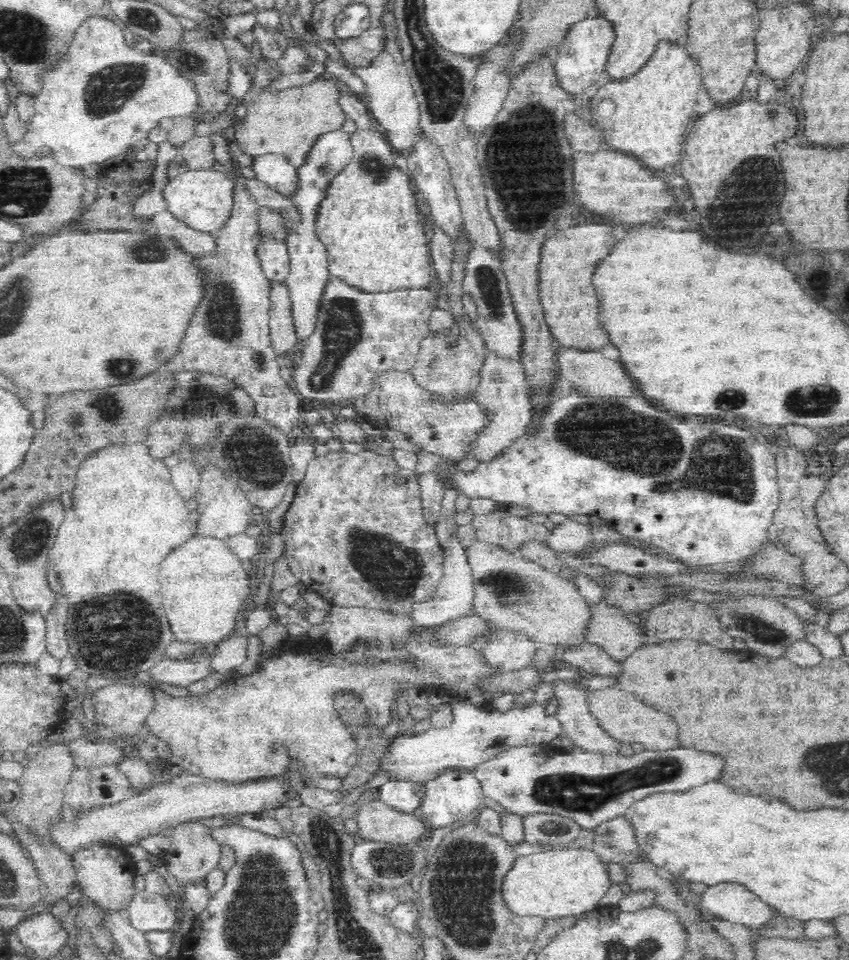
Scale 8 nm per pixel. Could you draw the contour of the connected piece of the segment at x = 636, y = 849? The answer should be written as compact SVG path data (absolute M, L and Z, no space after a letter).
M625 815L601 822L594 830L590 848L605 863L613 862L625 866L634 862L651 864L650 857L636 839L634 827Z

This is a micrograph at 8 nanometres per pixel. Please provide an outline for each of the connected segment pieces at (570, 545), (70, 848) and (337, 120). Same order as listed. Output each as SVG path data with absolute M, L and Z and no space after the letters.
M566 518L560 524L551 527L552 536L546 540L544 546L550 546L556 552L581 552L594 541L592 525Z
M190 771L180 772L172 780L156 783L148 792L123 800L118 804L94 808L90 814L79 815L71 822L60 820L52 824L52 837L64 852L71 854L80 847L89 845L93 840L124 848L129 844L138 844L147 836L163 832L165 828L180 824L188 819L216 818L224 815L258 814L278 808L296 808L301 798L289 783L286 776L264 776L260 780L247 780L230 783L210 780L196 776Z
M324 73L322 78L305 86L274 92L251 88L242 99L247 108L246 117L230 130L237 152L244 152L253 158L268 154L284 155L297 169L306 164L320 135L342 128L345 122L345 112L337 101L339 87L334 78L328 79L329 76L332 75Z

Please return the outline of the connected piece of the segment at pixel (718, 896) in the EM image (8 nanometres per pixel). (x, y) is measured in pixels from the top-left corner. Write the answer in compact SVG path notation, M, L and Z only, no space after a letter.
M736 882L708 885L700 903L723 920L742 924L755 931L770 922L773 910L748 887Z

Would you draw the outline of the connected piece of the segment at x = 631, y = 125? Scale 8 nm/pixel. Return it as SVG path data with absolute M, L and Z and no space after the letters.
M660 40L660 44L656 46L656 52L640 68L640 72L632 73L621 79L609 78L596 92L596 96L591 98L591 100L612 100L614 102L612 128L602 132L604 140L622 152L638 156L654 170L660 170L660 168L666 168L668 164L678 162L682 158L682 138L680 136L686 134L686 126L694 112L694 102L698 98L700 86L702 86L702 70L700 70L700 64L696 62L696 58L692 58L688 54L686 42L684 40L676 40L676 42Z

